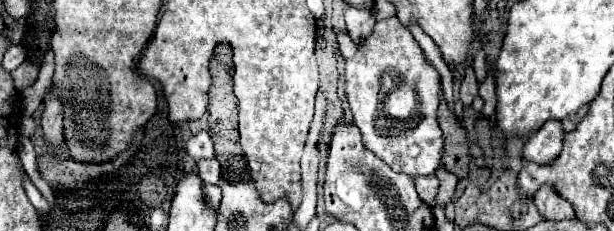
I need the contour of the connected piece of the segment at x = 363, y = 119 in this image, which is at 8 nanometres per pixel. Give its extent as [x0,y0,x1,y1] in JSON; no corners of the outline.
[344,16,444,176]

